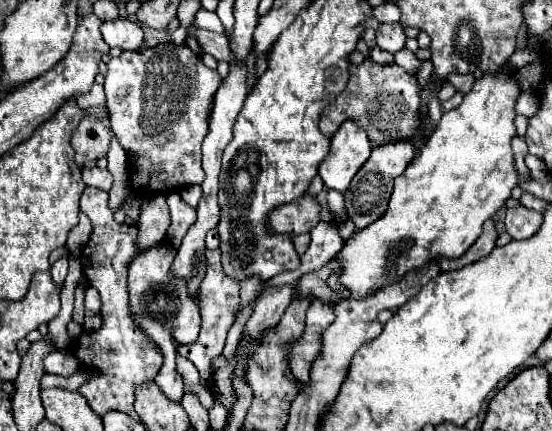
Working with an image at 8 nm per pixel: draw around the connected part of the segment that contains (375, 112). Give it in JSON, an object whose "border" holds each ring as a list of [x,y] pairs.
{"border":[[[365,59],[359,65],[351,65],[349,73],[351,77],[343,95],[327,111],[323,111],[321,127],[323,131],[327,131],[327,135],[335,133],[347,117],[367,131],[369,141],[373,145],[421,135],[417,77],[405,73],[405,69],[401,69],[399,65],[379,65],[373,59]]]}

